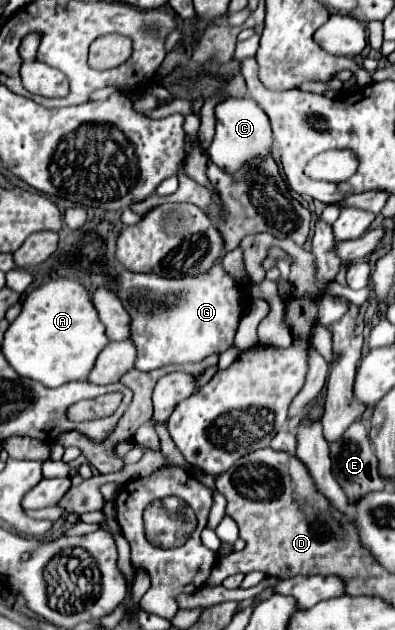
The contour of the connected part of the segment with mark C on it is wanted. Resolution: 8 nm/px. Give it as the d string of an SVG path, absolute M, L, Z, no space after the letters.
M227 96L215 106L215 118L217 118L215 138L207 154L219 168L233 172L237 170L237 166L243 166L247 160L273 152L273 136L271 136L269 118L253 100Z

